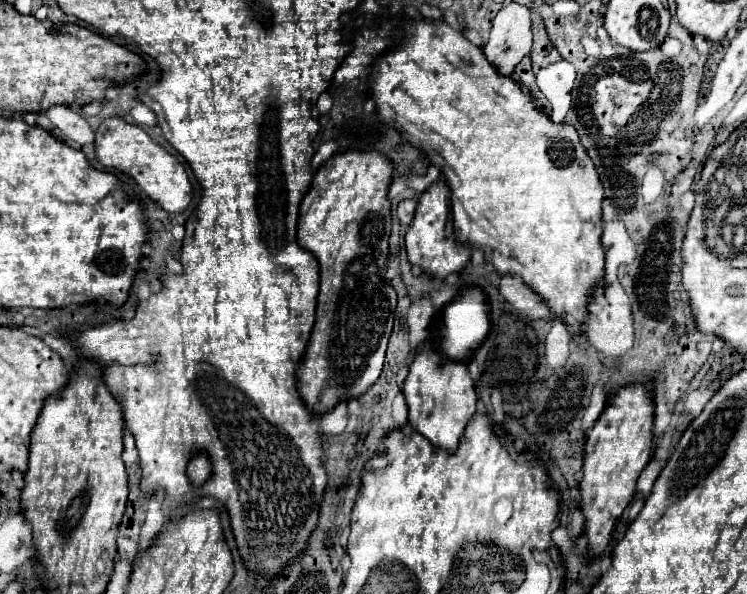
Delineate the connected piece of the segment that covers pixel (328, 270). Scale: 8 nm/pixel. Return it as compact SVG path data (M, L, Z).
M340 153L332 155L312 179L308 193L300 203L298 215L298 245L310 251L320 261L320 293L316 307L316 323L310 333L308 347L300 359L296 371L298 393L306 409L318 417L326 415L340 403L360 397L382 373L388 337L394 323L396 293L386 281L386 259L388 259L388 237L390 237L390 201L388 187L392 179L390 161L372 153Z

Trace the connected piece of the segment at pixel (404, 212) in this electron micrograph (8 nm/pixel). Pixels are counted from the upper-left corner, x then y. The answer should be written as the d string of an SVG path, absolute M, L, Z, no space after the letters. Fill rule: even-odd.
M414 199L400 201L400 205L398 205L398 221L402 225L410 225L412 217L414 217L414 209L416 209L416 201Z

